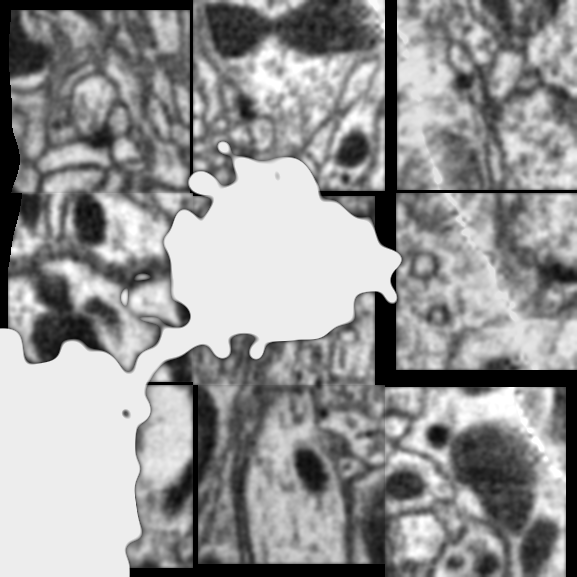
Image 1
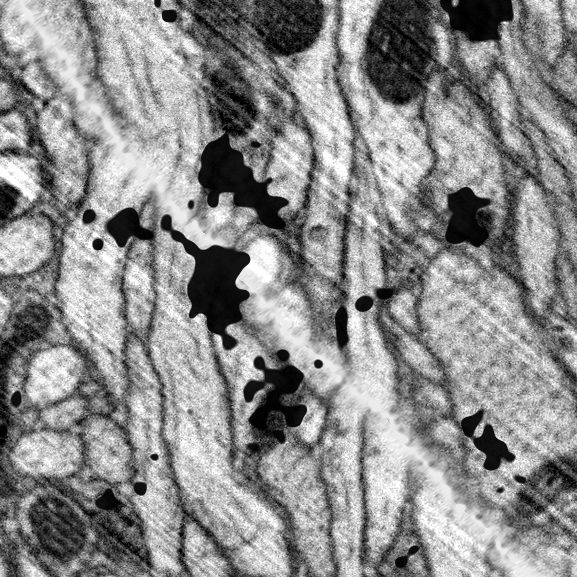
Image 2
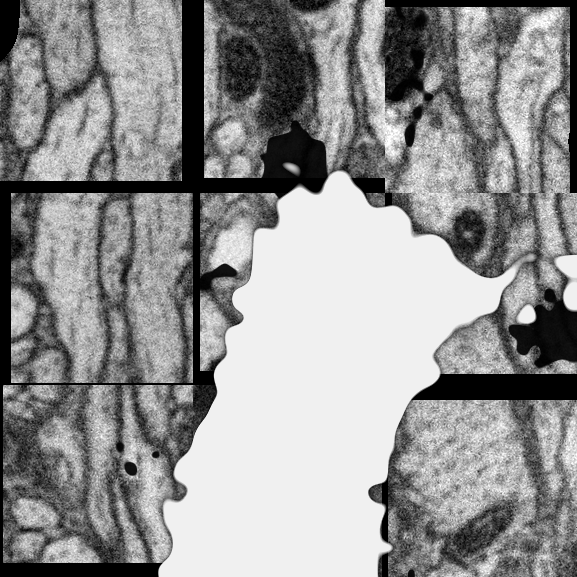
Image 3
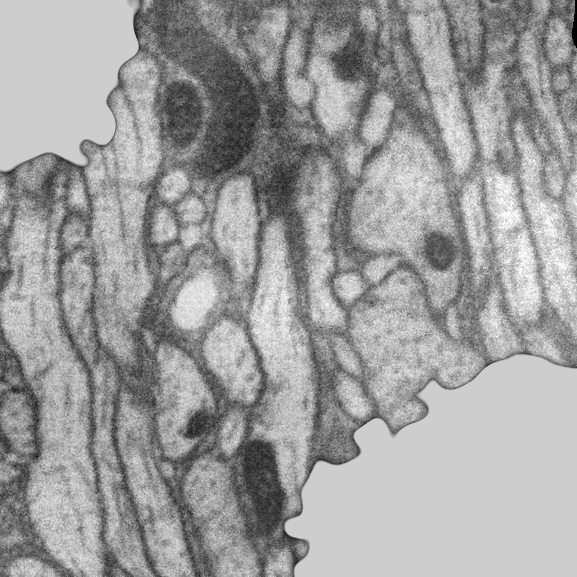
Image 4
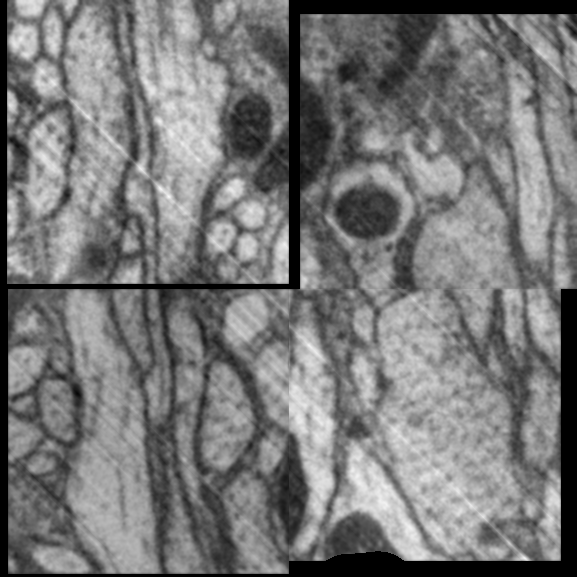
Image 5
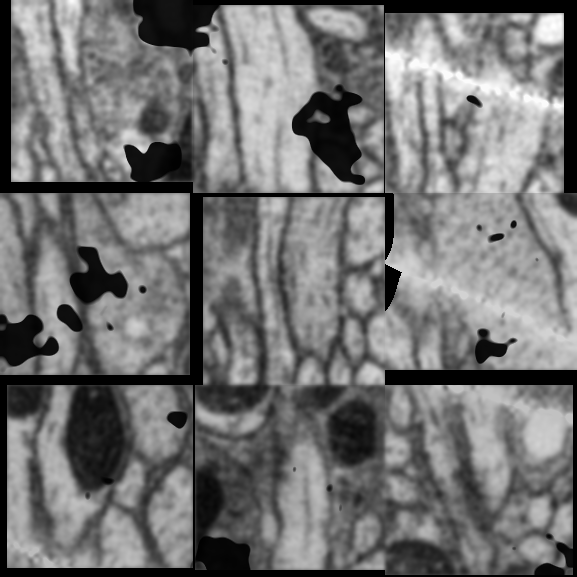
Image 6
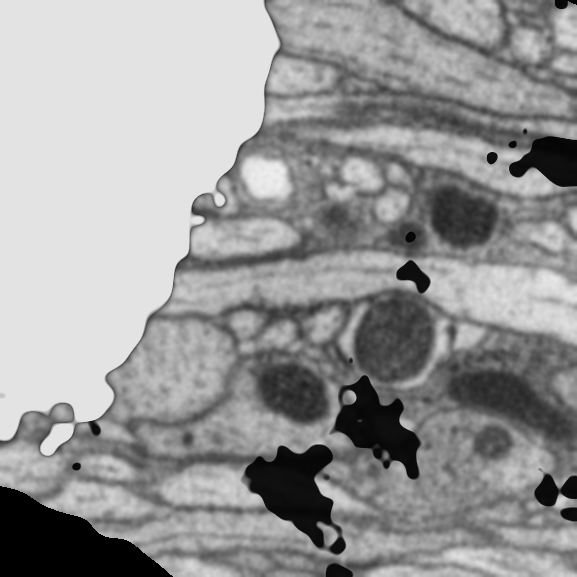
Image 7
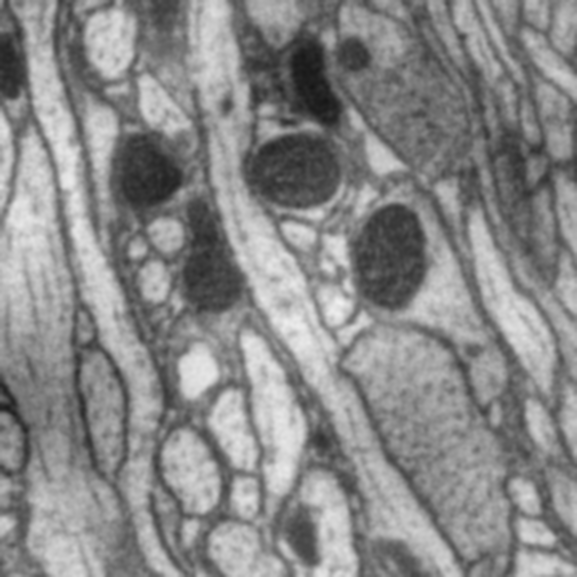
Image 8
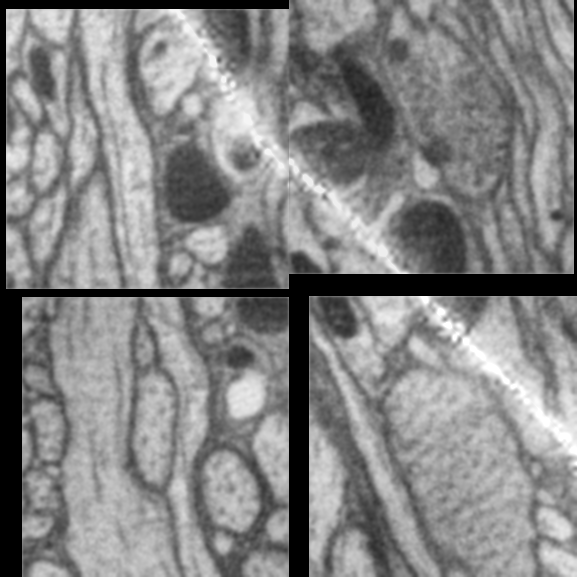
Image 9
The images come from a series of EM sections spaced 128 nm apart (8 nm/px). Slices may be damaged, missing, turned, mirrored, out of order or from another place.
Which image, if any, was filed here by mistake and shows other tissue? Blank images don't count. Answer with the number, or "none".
1

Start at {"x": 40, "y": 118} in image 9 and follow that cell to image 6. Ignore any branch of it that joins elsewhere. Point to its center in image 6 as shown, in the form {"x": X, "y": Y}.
{"x": 375, "y": 382}

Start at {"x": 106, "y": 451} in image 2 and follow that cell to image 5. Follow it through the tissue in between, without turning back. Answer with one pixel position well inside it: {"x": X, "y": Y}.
{"x": 55, "y": 398}

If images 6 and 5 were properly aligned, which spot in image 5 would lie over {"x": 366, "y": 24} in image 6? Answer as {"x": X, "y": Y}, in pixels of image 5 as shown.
{"x": 23, "y": 557}

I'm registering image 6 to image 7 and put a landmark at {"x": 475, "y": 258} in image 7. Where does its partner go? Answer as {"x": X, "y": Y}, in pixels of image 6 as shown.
{"x": 327, "y": 445}

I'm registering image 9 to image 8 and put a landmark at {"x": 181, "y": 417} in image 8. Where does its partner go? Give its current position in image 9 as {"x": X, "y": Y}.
{"x": 231, "y": 426}

